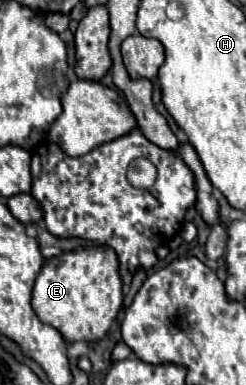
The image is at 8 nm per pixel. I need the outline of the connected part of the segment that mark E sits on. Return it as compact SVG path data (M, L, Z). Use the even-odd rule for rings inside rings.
M87 247L81 251L65 251L43 263L33 289L35 315L55 327L69 343L97 341L115 321L121 303L119 261L111 247Z

